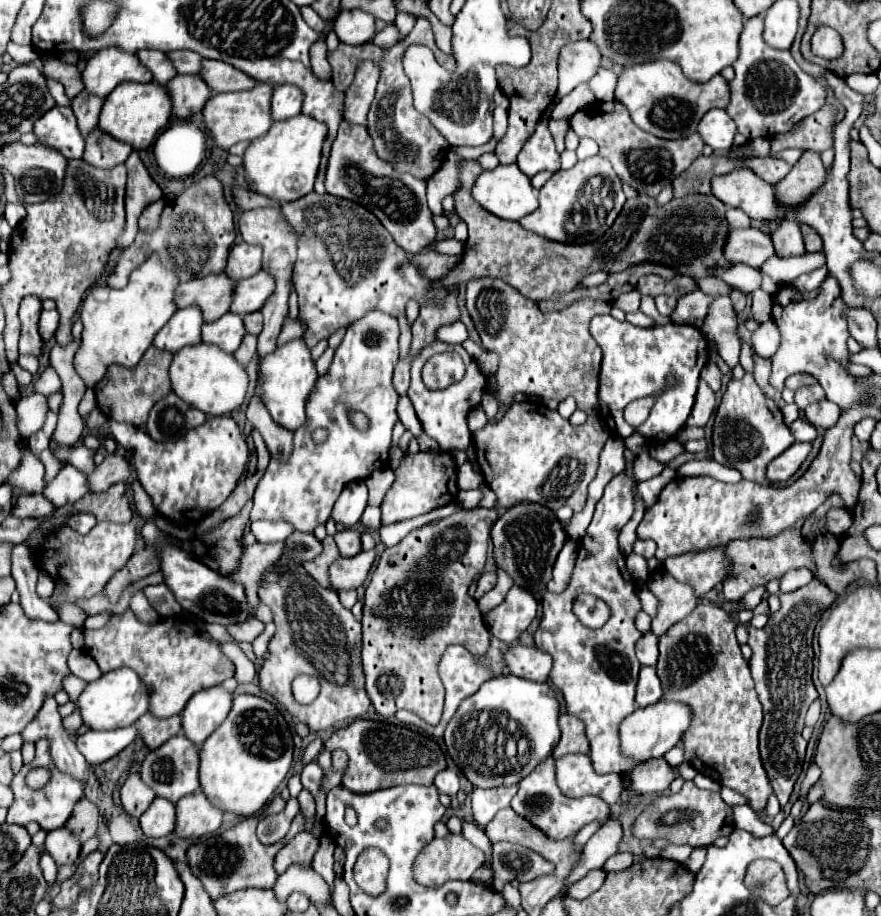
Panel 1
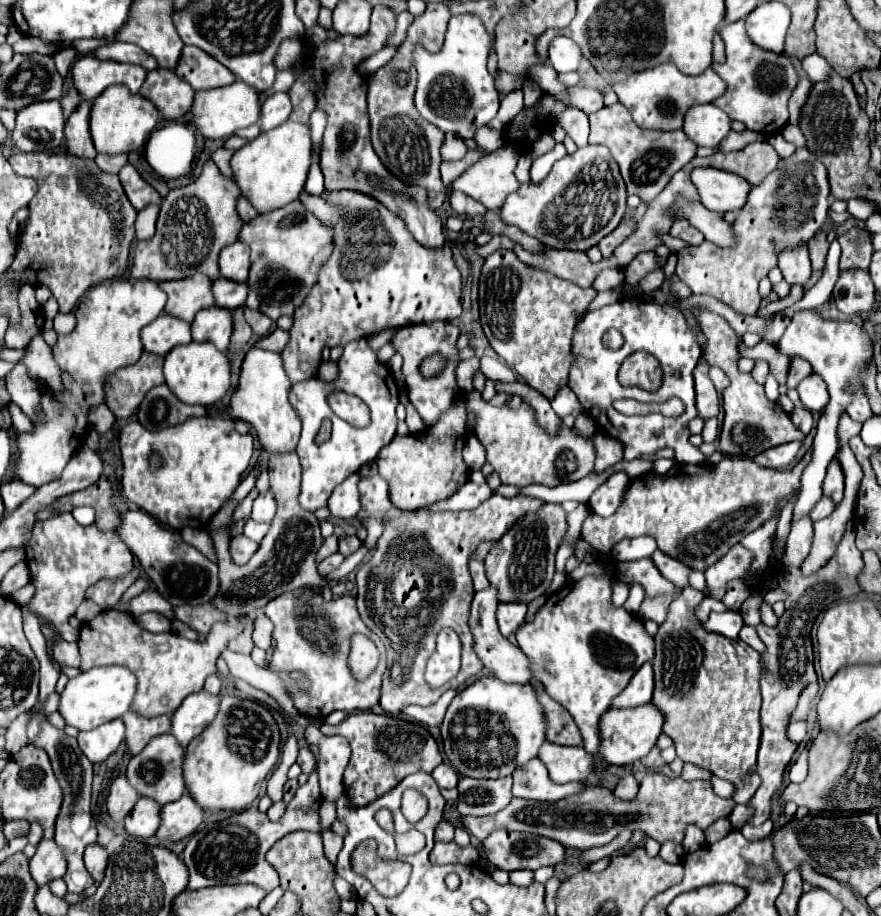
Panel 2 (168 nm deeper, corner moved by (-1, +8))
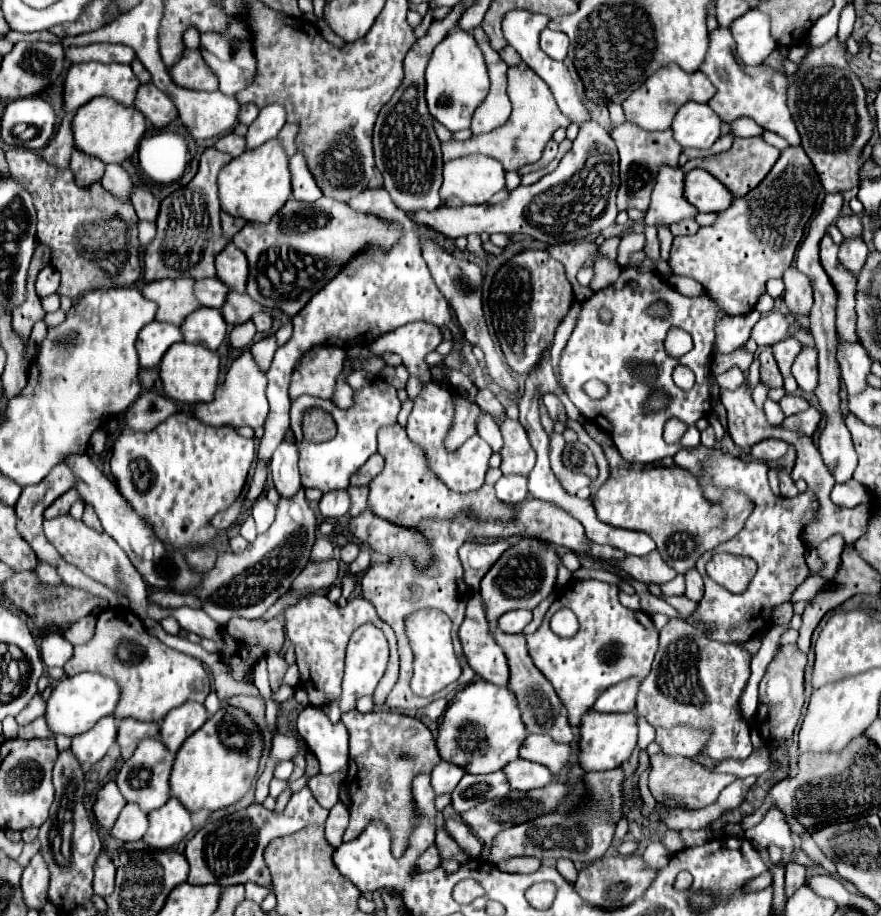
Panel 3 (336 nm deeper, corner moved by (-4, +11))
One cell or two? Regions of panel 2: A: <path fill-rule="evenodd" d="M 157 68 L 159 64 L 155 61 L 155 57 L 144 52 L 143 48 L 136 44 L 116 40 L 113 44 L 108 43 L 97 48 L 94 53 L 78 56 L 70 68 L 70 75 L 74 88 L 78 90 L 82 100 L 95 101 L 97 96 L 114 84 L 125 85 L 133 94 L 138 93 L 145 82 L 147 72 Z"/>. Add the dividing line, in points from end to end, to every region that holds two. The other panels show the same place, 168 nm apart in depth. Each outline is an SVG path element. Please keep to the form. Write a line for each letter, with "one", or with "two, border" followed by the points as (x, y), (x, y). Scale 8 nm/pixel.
A: two, border (93, 53), (101, 58), (139, 63), (148, 70)

